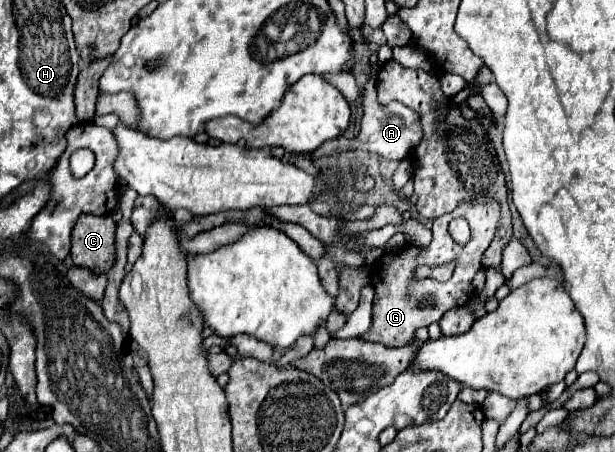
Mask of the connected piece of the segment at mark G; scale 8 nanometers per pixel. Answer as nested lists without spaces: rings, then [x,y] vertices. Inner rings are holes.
[[[484,197],[482,201],[480,199],[474,199],[474,201],[462,201],[452,213],[446,213],[438,219],[434,219],[434,225],[432,225],[432,243],[428,247],[402,247],[402,249],[394,249],[390,253],[384,253],[382,259],[376,261],[374,265],[374,313],[372,313],[372,329],[362,337],[362,339],[368,339],[368,341],[374,341],[374,343],[384,343],[388,347],[398,347],[398,345],[406,345],[414,339],[414,331],[418,327],[428,327],[432,323],[438,323],[440,317],[452,309],[452,307],[462,307],[466,305],[468,301],[472,301],[474,297],[474,289],[472,289],[472,279],[474,275],[482,269],[482,255],[484,251],[488,249],[490,241],[494,239],[496,235],[496,229],[498,229],[498,223],[500,223],[500,205],[496,199],[492,197]],[[456,217],[464,217],[468,223],[470,223],[470,241],[466,245],[458,245],[458,243],[452,243],[450,235],[448,235],[448,223]],[[454,261],[456,267],[454,267],[454,275],[450,277],[450,281],[446,283],[440,283],[432,277],[428,279],[422,279],[418,283],[412,283],[412,271],[418,267],[418,265],[428,265],[428,267],[440,267],[444,263],[450,263]]]

